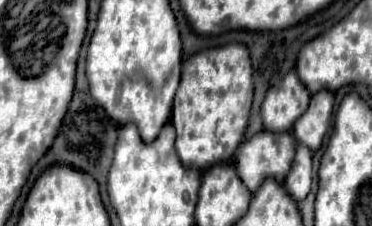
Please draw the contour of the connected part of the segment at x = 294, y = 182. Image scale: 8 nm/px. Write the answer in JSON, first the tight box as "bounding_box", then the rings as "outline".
{"bounding_box":[284,145,312,203],"outline":[[[298,145],[296,149],[296,157],[284,187],[296,203],[304,201],[312,189],[312,153],[304,145]]]}

